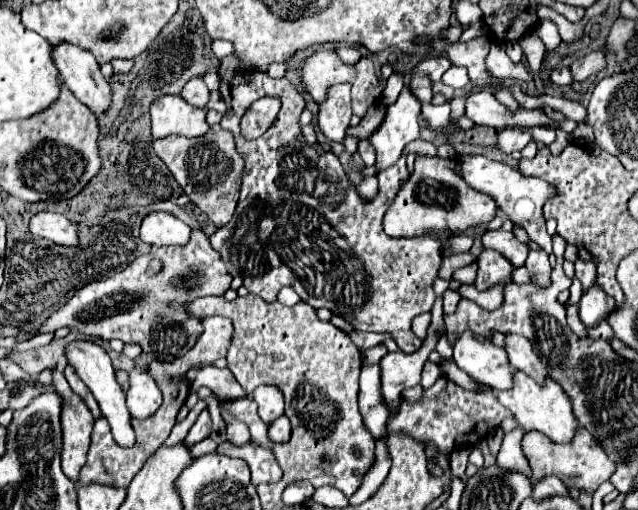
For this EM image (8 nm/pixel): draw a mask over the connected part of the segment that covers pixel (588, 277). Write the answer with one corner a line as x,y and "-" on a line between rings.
577,260
575,262
575,278
579,278
579,282
583,284
583,292
587,288
591,288
591,284
595,284
595,264

